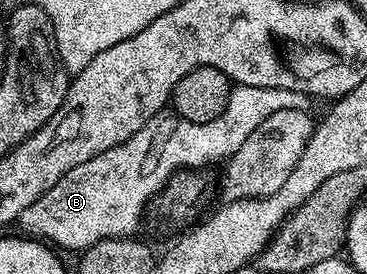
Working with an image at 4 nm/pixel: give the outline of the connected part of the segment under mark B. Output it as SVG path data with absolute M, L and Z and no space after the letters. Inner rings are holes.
M253 85L232 86L229 105L221 117L213 121L198 123L183 119L174 113L160 113L154 115L148 123L129 141L121 145L113 145L113 149L105 149L105 153L97 153L97 157L89 157L89 161L69 169L53 189L49 189L29 209L20 213L17 220L18 226L23 226L28 236L38 237L56 248L68 247L71 251L82 253L88 247L97 245L97 241L102 239L121 239L131 237L136 234L139 222L143 219L143 210L147 207L147 202L154 200L167 186L171 176L184 169L203 169L206 163L217 163L230 159L241 145L245 145L245 137L265 121L265 117L273 117L273 113L281 113L283 109L297 109L307 111L309 105L308 96L302 95L300 91L290 91L289 89L277 89L276 87L254 87Z

